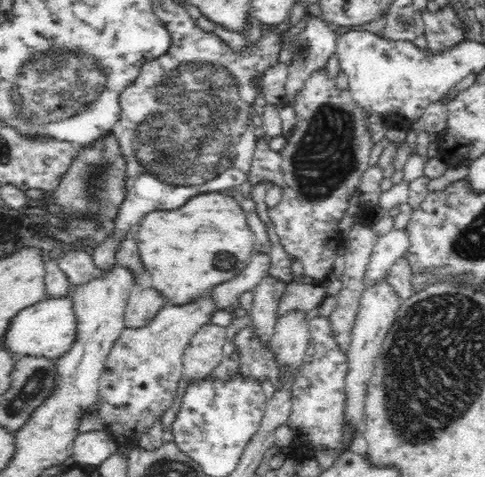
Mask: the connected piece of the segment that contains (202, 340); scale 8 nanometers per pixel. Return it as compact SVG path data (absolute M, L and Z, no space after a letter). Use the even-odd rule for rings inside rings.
M206 324L191 339L183 352L183 378L206 379L224 358L227 328Z

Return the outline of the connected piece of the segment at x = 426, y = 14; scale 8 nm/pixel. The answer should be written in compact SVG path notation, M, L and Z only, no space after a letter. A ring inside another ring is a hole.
M449 2L436 12L426 9L417 14L420 30L425 34L427 48L432 53L451 49L464 41L462 22Z

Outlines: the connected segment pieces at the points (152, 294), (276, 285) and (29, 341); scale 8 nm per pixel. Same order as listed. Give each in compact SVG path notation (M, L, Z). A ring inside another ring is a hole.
M134 286L128 298L124 322L128 328L148 326L149 322L169 302L160 296L154 288Z
M268 275L251 292L254 294L250 318L256 337L264 343L271 341L275 332L278 304L286 292L286 283Z
M69 295L59 298L46 298L42 302L16 313L8 326L3 347L18 357L45 356L57 359L63 355L74 342L78 334L78 324L73 311L73 301Z

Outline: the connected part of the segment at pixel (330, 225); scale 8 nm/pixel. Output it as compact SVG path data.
M324 71L312 72L312 76L308 78L305 82L305 85L297 92L297 95L293 96L293 99L289 103L290 106L294 109L295 112L295 125L290 131L290 134L286 137L286 144L284 147L276 152L268 148L268 140L266 138L256 139L256 154L253 154L252 166L250 166L248 180L250 184L258 184L258 182L274 183L282 188L282 198L276 206L268 208L268 215L270 217L271 226L274 226L274 232L280 240L280 246L284 250L295 258L299 259L304 267L304 275L310 277L316 281L318 284L324 284L328 278L328 275L333 272L333 265L336 261L337 254L335 250L344 242L344 236L341 235L339 228L339 222L343 219L346 209L348 208L348 200L350 196L358 190L358 186L361 183L362 175L368 170L370 166L368 160L370 160L370 151L374 146L370 133L368 131L368 116L369 114L361 107L355 103L353 96L349 89L338 89L334 79L330 79Z

